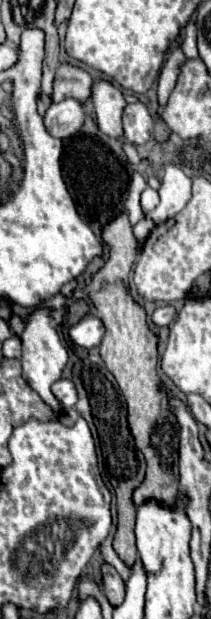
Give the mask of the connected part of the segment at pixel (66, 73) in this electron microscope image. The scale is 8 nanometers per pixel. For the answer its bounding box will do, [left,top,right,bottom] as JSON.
[52,62,92,102]

